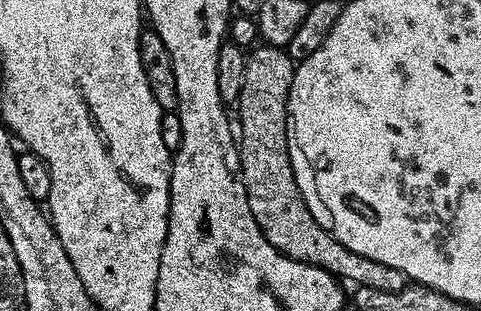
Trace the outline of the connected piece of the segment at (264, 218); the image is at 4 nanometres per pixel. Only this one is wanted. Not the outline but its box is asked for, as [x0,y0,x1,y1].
[237,44,408,292]

